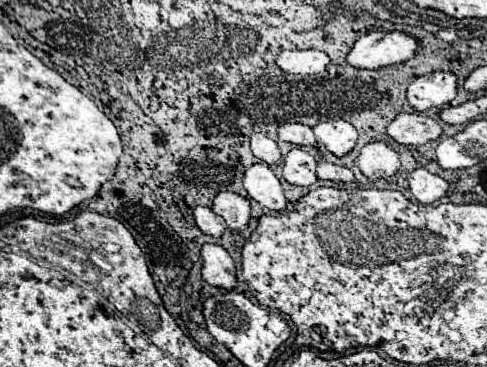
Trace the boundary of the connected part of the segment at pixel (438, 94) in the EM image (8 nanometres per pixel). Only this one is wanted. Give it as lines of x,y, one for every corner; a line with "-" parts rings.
431,72
415,78
407,88
409,104
423,112
433,106
445,106
457,96
457,76
453,72

